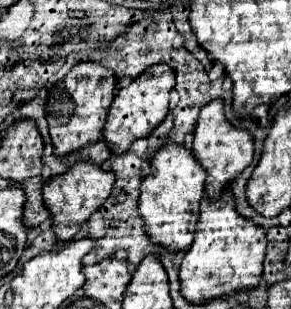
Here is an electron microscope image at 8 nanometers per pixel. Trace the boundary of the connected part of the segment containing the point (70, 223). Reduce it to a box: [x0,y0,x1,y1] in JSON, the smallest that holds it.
[44,159,114,241]

